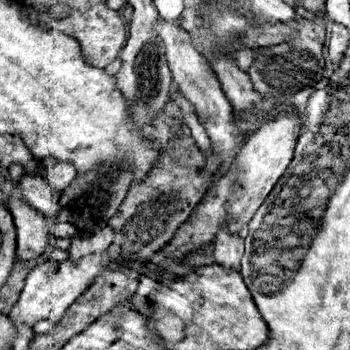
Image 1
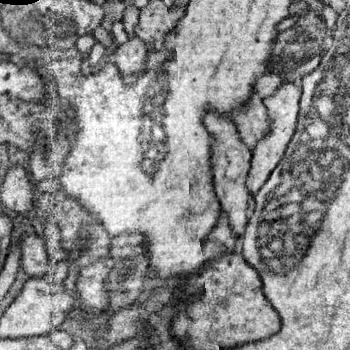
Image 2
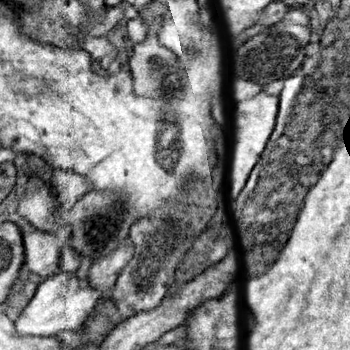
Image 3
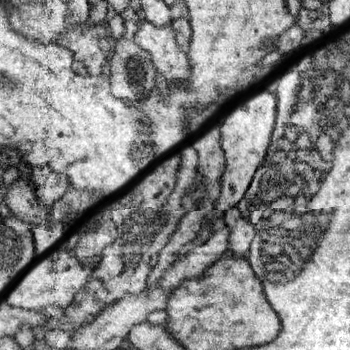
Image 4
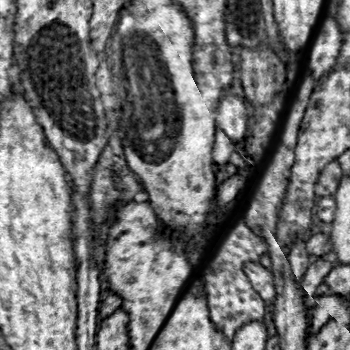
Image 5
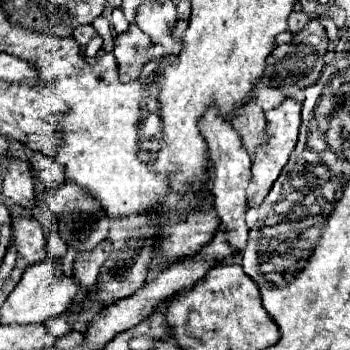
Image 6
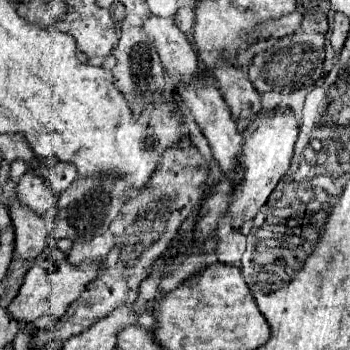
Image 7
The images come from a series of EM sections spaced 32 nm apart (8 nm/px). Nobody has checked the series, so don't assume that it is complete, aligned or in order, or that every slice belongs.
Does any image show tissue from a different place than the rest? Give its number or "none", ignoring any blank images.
5

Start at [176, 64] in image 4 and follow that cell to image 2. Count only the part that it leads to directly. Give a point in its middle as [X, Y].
[156, 20]

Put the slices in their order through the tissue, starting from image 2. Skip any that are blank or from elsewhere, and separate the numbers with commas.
2, 6, 3, 4, 7, 1

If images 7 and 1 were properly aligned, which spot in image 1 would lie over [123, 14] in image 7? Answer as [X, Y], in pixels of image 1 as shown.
[132, 16]

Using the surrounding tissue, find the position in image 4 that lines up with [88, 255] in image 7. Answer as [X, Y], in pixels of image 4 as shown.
[92, 244]

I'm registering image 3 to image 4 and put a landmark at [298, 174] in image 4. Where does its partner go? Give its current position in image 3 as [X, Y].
[296, 169]

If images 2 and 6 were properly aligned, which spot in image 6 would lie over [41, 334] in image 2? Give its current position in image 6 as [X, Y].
[40, 323]

